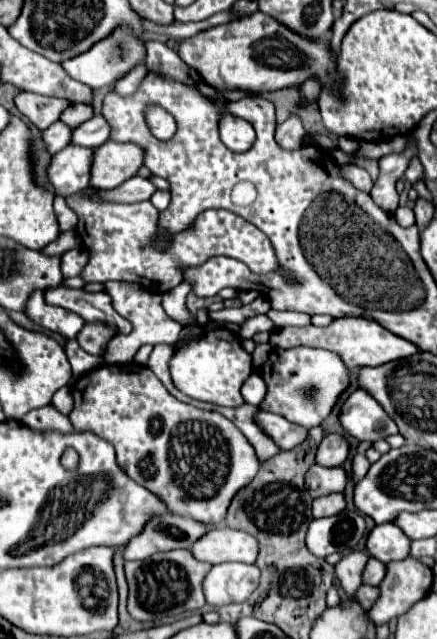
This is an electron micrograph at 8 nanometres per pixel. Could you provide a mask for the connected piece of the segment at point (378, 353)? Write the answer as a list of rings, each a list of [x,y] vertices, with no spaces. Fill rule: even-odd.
[[[336,318],[332,320],[330,326],[318,328],[318,326],[308,326],[308,328],[282,328],[282,330],[272,330],[270,334],[270,344],[274,348],[294,348],[294,346],[310,346],[310,348],[322,348],[322,350],[332,350],[336,352],[344,364],[354,370],[360,366],[380,366],[392,360],[402,360],[418,352],[416,344],[408,344],[408,340],[398,338],[396,334],[388,332],[380,324],[366,320],[366,318]]]

